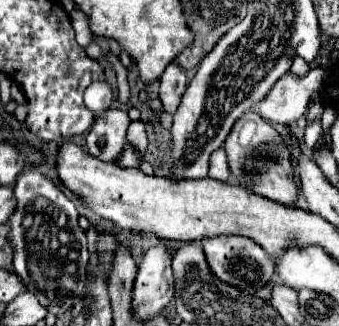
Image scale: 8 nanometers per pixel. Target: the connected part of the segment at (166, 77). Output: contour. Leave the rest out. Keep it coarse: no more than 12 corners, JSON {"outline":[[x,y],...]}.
{"outline":[[168,66],[160,78],[166,112],[176,112],[184,90],[184,70]]}

